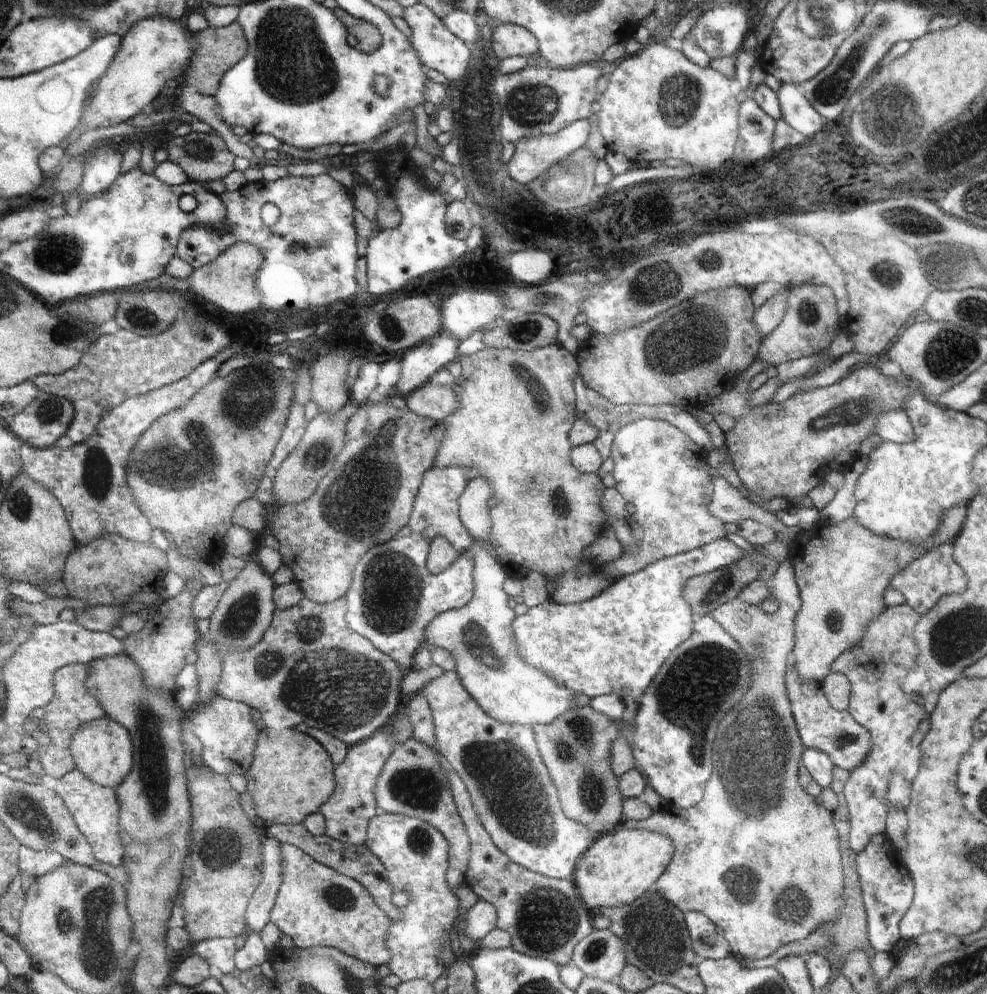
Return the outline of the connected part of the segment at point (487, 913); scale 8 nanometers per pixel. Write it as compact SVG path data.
M478 900L466 914L462 934L464 934L466 938L470 938L470 940L477 943L491 930L497 928L497 918L498 912L496 912L496 908L494 908L490 902L486 902L486 900Z

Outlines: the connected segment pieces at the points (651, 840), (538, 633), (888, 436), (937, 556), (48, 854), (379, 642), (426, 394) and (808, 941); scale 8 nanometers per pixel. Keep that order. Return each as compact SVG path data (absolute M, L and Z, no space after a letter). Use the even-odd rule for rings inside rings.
M627 823L612 834L603 834L580 859L575 877L580 894L584 894L584 902L588 902L590 910L614 908L636 898L643 897L652 890L656 881L671 864L674 846L670 838L657 831L636 830Z
M718 539L685 553L660 558L634 574L622 577L599 596L580 604L560 604L550 598L538 606L529 607L526 614L516 616L512 622L516 640L520 642L520 653L528 664L550 674L573 693L591 697L612 695L620 699L628 696L638 703L670 652L674 652L692 634L695 616L683 597L684 584L696 575L731 566L746 553L732 541Z
M886 410L886 414L880 416L880 421L876 422L876 432L883 442L912 442L914 440L914 429L908 415L904 410Z
M942 542L942 544L930 546L928 550L922 552L922 556L918 560L914 560L908 568L898 572L890 580L890 588L903 594L908 606L921 613L929 611L944 594L964 592L968 579L962 567L956 564L953 552L953 542Z
M23 845L21 849L21 866L23 872L30 876L42 876L42 874L52 874L54 870L60 870L66 866L70 860L63 854L55 850L34 850Z
M411 531L408 536L392 538L386 546L376 546L364 554L364 562L356 565L356 586L348 589L347 598L347 624L353 631L371 640L380 649L380 652L395 659L404 667L412 670L415 654L424 645L424 630L428 628L443 612L466 606L472 600L475 592L474 562L469 554L460 554L450 568L434 575L427 568L430 556L430 546L427 539L422 538L416 531Z
M426 384L408 394L406 404L414 414L441 421L456 408L456 396L450 388Z
M835 766L834 780L830 786L836 793L836 796L838 796L838 808L832 811L832 814L836 814L836 818L832 818L832 822L836 822L836 830L840 830L840 846L844 846L844 874L848 874L848 910L842 910L836 922L832 922L830 925L820 926L820 929L817 929L808 937L803 938L803 940L780 946L779 949L776 949L774 953L764 959L744 960L742 962L744 967L775 967L778 964L778 960L784 958L784 956L811 956L813 954L819 954L831 961L833 976L835 977L842 975L842 972L840 972L840 962L846 960L846 954L850 954L854 950L858 950L858 952L864 951L864 954L866 954L866 948L868 946L873 948L870 940L868 940L868 908L864 906L862 883L858 882L858 874L856 874L856 863L858 859L856 858L856 852L852 850L849 842L851 814L848 810L848 804L843 792L848 776L850 776L848 769L844 770L844 768Z

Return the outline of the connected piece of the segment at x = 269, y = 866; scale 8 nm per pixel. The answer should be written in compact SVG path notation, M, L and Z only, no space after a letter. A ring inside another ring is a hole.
M268 837L264 840L263 882L256 889L251 898L251 905L248 906L247 920L250 931L262 932L270 920L270 913L274 908L280 884L282 884L280 845L278 840L274 838Z

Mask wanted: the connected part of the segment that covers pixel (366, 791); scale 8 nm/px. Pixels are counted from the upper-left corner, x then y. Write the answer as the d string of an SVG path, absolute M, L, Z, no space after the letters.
M390 723L366 742L351 746L346 760L335 767L335 793L319 810L326 820L326 836L352 846L362 846L367 841L367 826L378 813L375 786L383 766L399 744L395 726Z

